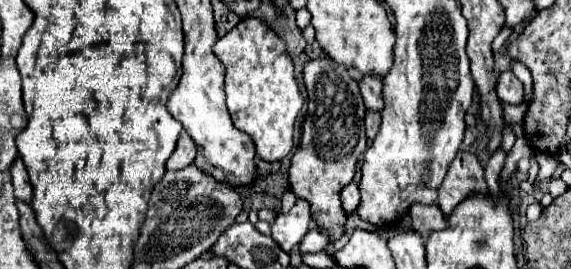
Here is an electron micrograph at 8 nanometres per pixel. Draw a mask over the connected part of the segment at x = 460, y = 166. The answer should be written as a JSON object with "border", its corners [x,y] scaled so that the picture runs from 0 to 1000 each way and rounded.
{"border":[[[800,565],[790,625],[769,699],[769,773],[776,796],[790,796],[814,736],[828,721],[853,721],[853,684],[846,662],[846,625],[832,572],[825,565]]]}

